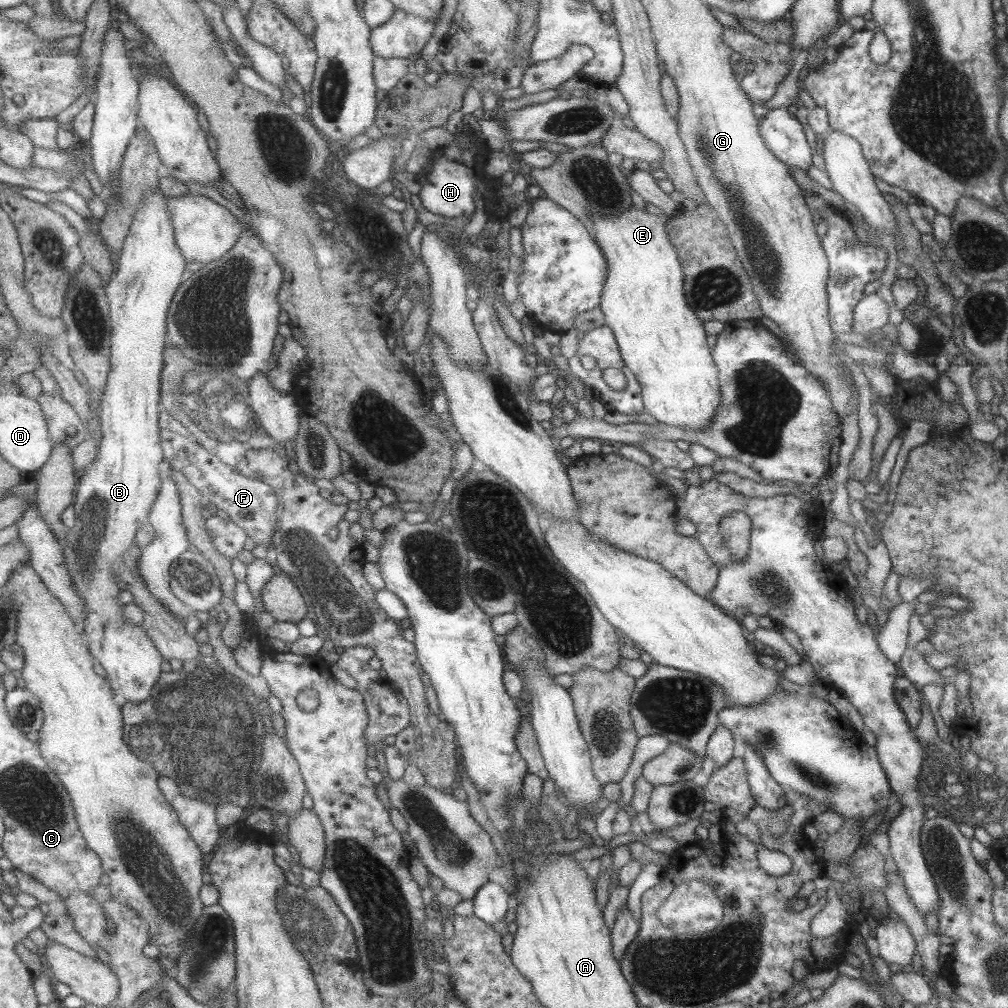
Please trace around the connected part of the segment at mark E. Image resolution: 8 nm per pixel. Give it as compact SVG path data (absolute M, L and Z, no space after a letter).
M633 204L629 210L617 216L593 214L589 219L591 219L591 234L603 251L608 268L604 288L601 288L599 308L604 315L604 325L612 329L613 336L616 337L624 364L632 370L640 382L643 412L667 426L701 432L711 424L713 412L721 400L717 367L705 343L707 340L702 321L685 300L681 263L665 232L664 220L660 216L635 208Z

